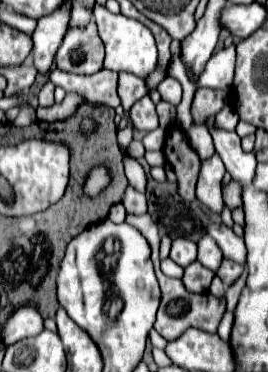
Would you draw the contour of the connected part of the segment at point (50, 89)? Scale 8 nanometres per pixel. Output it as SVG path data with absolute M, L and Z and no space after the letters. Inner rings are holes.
M46 81L46 85L38 93L38 99L40 99L40 107L52 107L54 105L54 83Z

